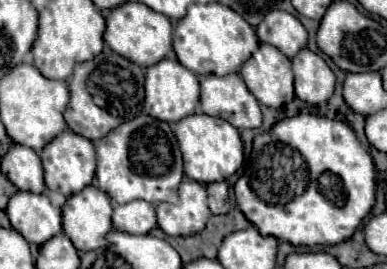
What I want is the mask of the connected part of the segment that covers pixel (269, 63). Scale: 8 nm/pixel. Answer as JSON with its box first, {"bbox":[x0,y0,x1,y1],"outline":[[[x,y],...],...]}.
{"bbox":[240,43,294,107],"outline":[[[260,43],[254,55],[242,65],[240,77],[250,93],[266,107],[282,107],[294,99],[292,63],[268,43]]]}

